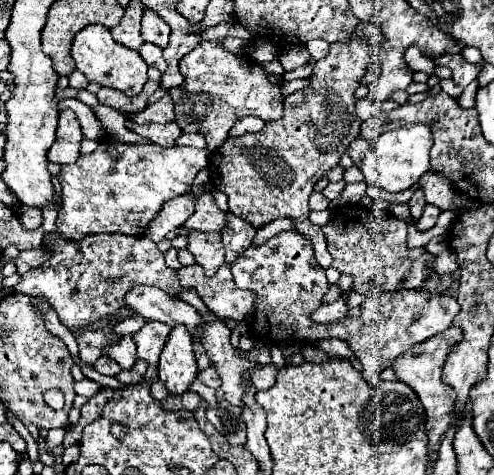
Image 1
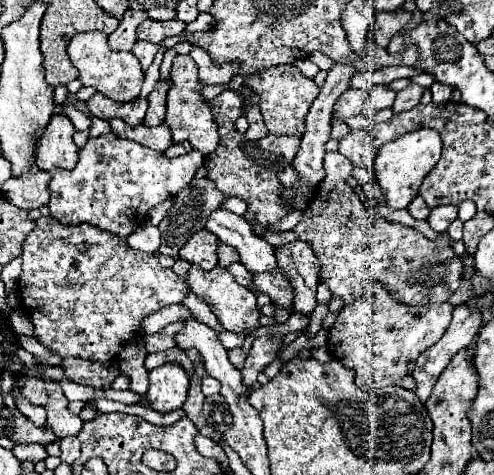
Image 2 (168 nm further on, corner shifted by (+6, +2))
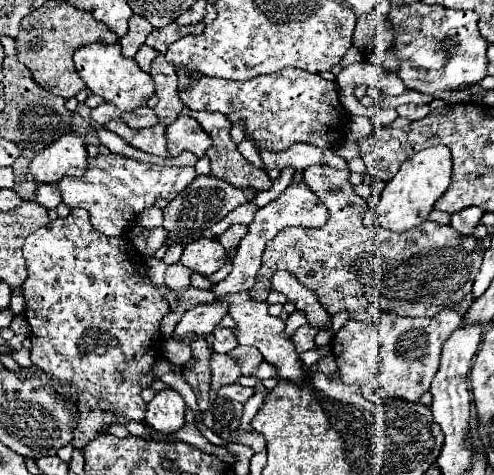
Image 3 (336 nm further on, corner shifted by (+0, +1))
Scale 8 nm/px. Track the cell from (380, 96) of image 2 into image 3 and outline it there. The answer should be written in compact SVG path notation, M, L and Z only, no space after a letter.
M372 107L372 113L370 113L374 127L388 127L396 117L398 113L394 107Z

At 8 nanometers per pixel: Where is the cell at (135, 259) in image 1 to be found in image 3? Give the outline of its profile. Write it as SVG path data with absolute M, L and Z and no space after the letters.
M78 209L78 211L70 211L68 217L64 219L56 219L56 221L50 221L48 225L40 227L38 231L30 233L24 241L24 247L22 247L22 253L24 253L24 259L26 259L26 265L28 265L28 277L26 281L22 283L22 289L24 289L24 299L26 299L26 321L30 325L30 341L32 341L32 361L34 365L42 367L46 373L58 377L60 381L70 381L74 383L80 391L82 391L82 397L78 399L78 409L80 409L80 419L78 419L78 425L76 425L76 431L74 431L74 447L84 447L90 439L94 439L94 435L98 435L98 431L104 431L106 425L112 425L112 423L122 423L120 417L128 417L128 419L134 419L134 421L142 421L144 419L144 413L146 413L146 405L144 401L140 399L140 391L150 387L154 393L158 393L162 389L166 388L166 383L162 381L154 381L154 377L148 375L152 363L160 357L160 345L162 345L162 335L160 335L160 321L166 313L170 313L170 305L168 301L158 293L156 285L152 285L150 277L148 277L148 267L146 267L146 261L142 255L136 253L136 249L130 245L128 239L124 237L106 237L102 235L100 231L96 231L90 223L90 215L84 211L84 209Z

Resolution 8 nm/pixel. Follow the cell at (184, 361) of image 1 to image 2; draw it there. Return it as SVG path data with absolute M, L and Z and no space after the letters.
M164 364L150 372L146 400L152 410L166 414L182 408L188 392L188 376L178 364Z

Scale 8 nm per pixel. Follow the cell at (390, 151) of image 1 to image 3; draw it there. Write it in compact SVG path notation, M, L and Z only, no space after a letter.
M434 145L428 149L422 149L414 155L410 155L398 169L398 173L386 183L380 203L376 207L380 225L392 231L408 231L412 227L418 227L418 223L426 221L428 213L432 211L436 199L446 191L450 185L450 171L452 171L452 159L450 149L444 145Z

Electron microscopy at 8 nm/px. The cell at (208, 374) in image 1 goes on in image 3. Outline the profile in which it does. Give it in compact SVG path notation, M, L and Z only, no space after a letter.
M232 383L232 385L224 385L218 389L218 397L228 397L240 403L246 403L246 399L250 399L254 393L252 387L242 387L240 383Z

